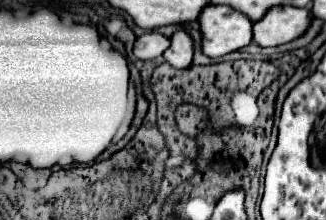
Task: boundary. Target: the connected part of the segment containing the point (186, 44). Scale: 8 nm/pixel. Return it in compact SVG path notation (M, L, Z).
M183 29L175 31L171 35L171 47L163 53L163 59L177 69L189 67L191 59L193 59L193 41L191 41L189 33L185 33Z

